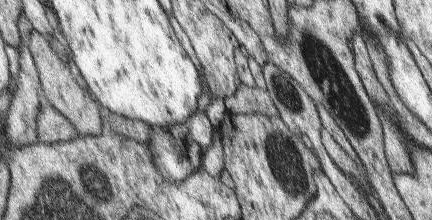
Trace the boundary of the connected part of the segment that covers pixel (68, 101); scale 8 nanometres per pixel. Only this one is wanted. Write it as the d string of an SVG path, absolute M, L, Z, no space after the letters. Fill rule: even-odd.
M39 31L31 33L28 46L31 49L35 64L39 69L40 81L42 82L43 96L61 113L76 126L79 134L97 136L104 129L104 120L101 119L99 111L99 101L95 98L91 90L85 90L79 86L75 80L71 68L63 62L53 48L51 41Z

